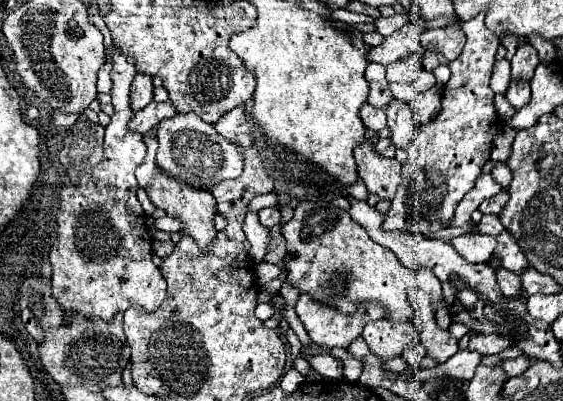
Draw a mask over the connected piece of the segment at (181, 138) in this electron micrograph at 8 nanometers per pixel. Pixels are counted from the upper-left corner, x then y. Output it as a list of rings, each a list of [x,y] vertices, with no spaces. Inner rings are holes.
[[[178,114],[174,118],[168,118],[166,122],[160,122],[156,128],[156,136],[160,142],[158,156],[156,156],[156,166],[172,174],[172,178],[198,184],[206,188],[210,182],[224,182],[238,178],[244,168],[244,156],[240,154],[240,148],[234,142],[224,140],[212,124],[200,120],[196,114]],[[210,180],[210,182],[206,182]]]

